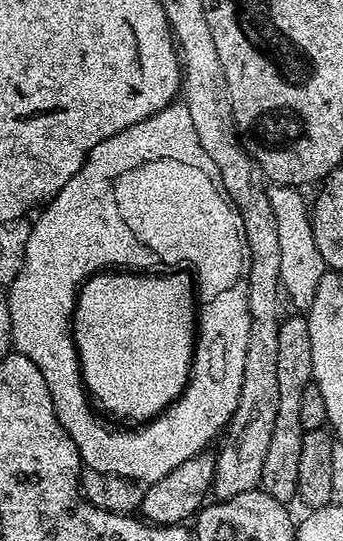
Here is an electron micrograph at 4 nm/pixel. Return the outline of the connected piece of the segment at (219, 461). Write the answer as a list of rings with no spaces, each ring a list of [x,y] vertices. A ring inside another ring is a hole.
[[[258,191],[252,195],[252,207],[248,207],[248,211],[243,211],[240,216],[243,219],[243,227],[246,229],[246,241],[252,258],[248,278],[248,312],[252,320],[250,321],[250,337],[246,341],[246,365],[238,405],[234,409],[226,434],[223,436],[224,448],[216,455],[216,476],[212,482],[212,491],[217,500],[229,499],[238,493],[254,491],[260,487],[262,461],[266,461],[266,449],[270,449],[270,433],[274,433],[274,417],[278,417],[278,329],[282,322],[282,315],[276,312],[276,306],[280,303],[280,295],[276,290],[280,287],[280,266],[286,262],[282,232],[276,224],[273,202],[260,198]]]

